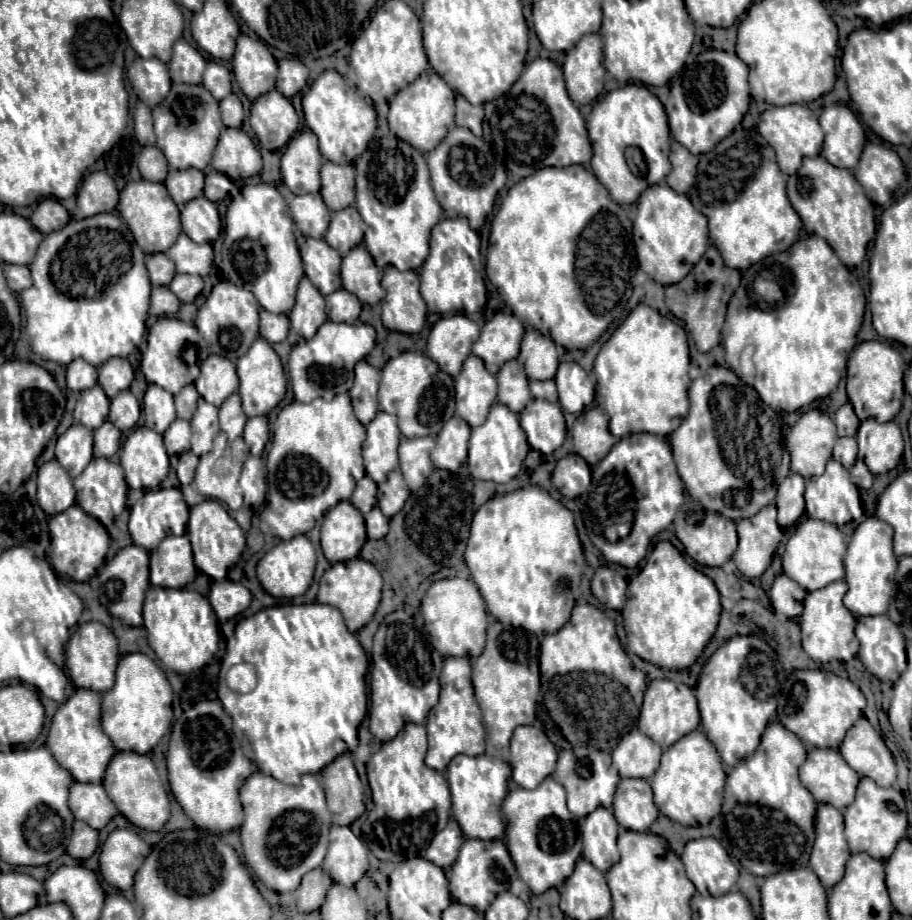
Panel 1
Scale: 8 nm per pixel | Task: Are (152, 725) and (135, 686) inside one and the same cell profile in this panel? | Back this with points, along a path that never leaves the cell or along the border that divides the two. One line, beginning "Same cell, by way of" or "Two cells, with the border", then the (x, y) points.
Same cell, by way of (148, 702)

